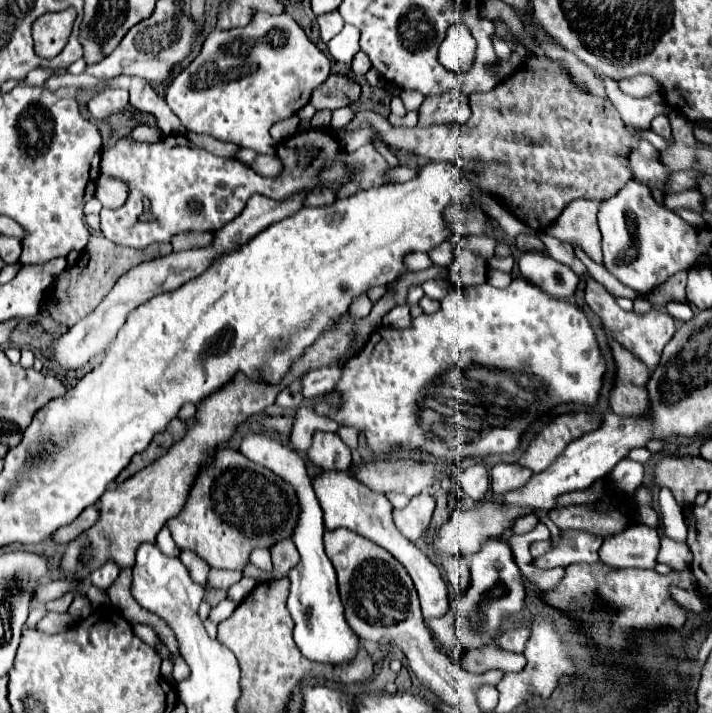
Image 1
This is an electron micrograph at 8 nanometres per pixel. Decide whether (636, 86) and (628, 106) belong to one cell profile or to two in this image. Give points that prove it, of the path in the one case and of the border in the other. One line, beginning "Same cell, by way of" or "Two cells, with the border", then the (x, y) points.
Two cells, with the border (618, 82), (619, 89), (625, 95), (630, 95), (631, 97), (643, 98), (649, 97), (649, 95), (652, 95), (653, 93), (660, 94)

